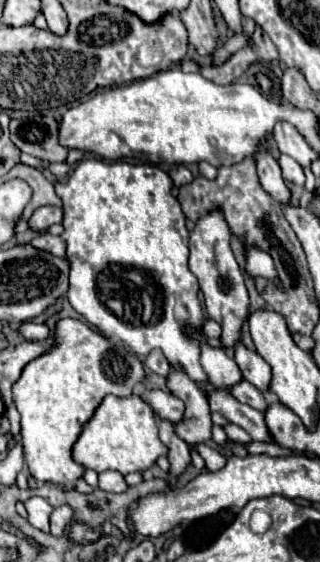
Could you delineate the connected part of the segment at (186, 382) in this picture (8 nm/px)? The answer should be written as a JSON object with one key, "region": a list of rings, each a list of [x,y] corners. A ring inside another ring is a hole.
{"region":[[[172,368],[168,376],[168,388],[172,388],[172,392],[178,392],[178,396],[186,404],[184,420],[176,424],[176,436],[180,436],[190,446],[210,440],[212,436],[210,408],[208,408],[208,398],[200,390],[200,386],[192,382],[180,368]]]}

